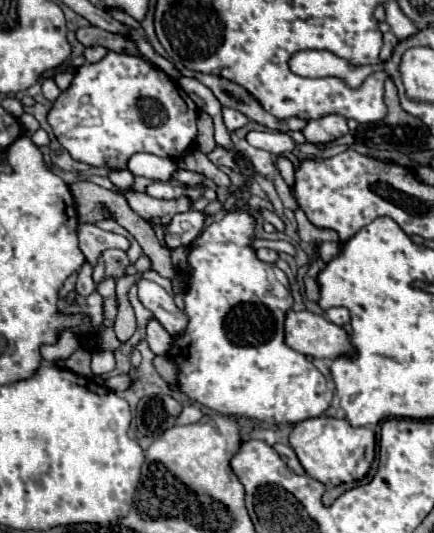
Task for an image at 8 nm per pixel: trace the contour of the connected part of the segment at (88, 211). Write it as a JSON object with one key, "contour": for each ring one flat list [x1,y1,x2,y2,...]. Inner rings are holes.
{"contour":[[75,182,69,188,71,188,71,194,75,198,77,214,79,214,81,222,95,224,95,222,101,222,101,220,115,220,119,226,123,226,127,232,131,232,137,238,143,252,151,258,155,272,159,272,163,278,173,278,175,276,175,270,173,270,173,264,171,264,171,252,157,240,153,226,129,208,129,204,127,204,127,200,125,200,125,196,121,192,105,190,105,188,97,186,97,184,93,184,93,182]]}

